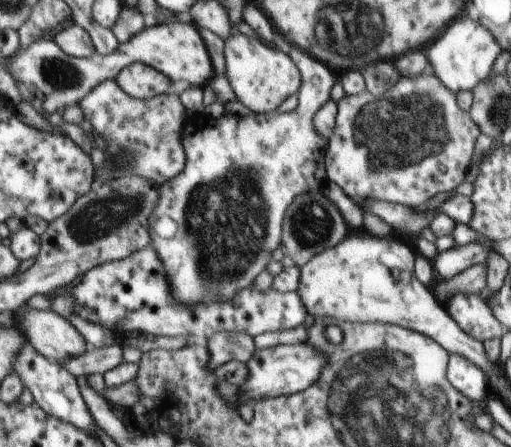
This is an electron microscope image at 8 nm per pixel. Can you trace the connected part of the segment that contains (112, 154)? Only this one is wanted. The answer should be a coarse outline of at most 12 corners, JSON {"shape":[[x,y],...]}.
{"shape":[[105,80],[79,104],[106,161],[159,185],[186,168],[188,109]]}

